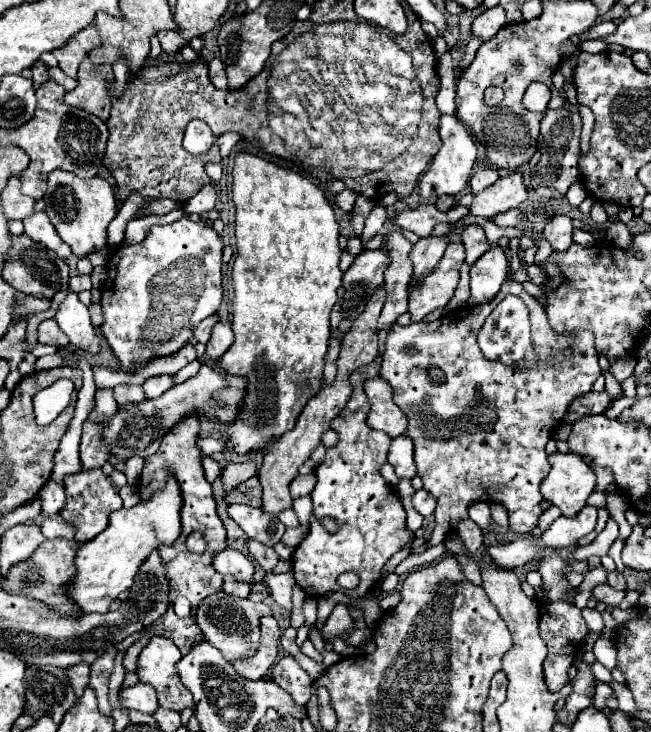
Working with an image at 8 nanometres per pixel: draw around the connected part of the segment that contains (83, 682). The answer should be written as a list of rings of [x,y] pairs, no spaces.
[[[80,662],[80,664],[74,664],[70,668],[66,668],[66,674],[68,674],[68,680],[70,680],[70,686],[74,688],[76,696],[82,696],[84,688],[88,686],[90,682],[90,666]]]

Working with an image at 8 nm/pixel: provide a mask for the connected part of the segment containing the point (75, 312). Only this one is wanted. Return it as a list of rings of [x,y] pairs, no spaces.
[[[70,292],[60,304],[54,320],[78,350],[84,350],[88,354],[100,352],[100,334],[90,322],[88,308],[78,300],[74,292]]]

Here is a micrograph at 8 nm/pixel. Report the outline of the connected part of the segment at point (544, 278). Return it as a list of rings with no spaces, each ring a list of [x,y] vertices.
[[[538,264],[526,266],[526,268],[528,268],[528,274],[530,274],[530,278],[532,278],[532,282],[534,282],[534,284],[542,286],[542,284],[546,284],[546,282],[548,282],[548,274],[546,274],[546,270],[544,270],[544,268],[540,268]]]

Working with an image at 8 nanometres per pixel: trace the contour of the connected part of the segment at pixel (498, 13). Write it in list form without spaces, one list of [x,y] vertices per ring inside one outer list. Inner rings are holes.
[[[500,6],[488,8],[472,22],[472,34],[478,36],[482,42],[488,42],[502,26],[506,26],[504,10]]]

